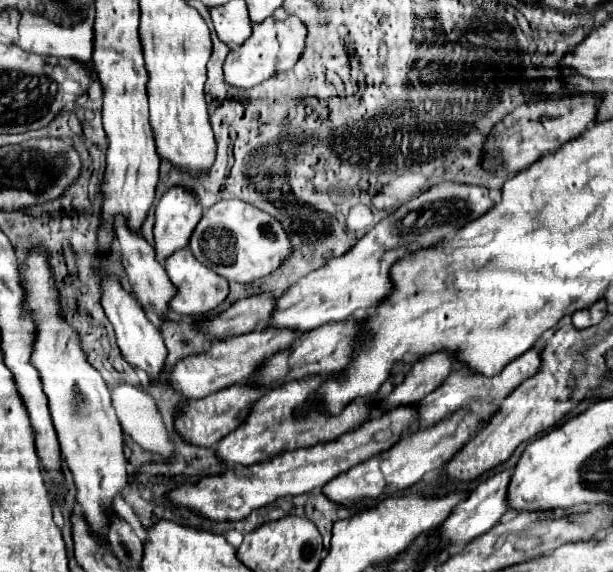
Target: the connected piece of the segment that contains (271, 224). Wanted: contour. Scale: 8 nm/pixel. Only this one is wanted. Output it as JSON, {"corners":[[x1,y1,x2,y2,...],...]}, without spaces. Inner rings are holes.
{"corners":[[222,200,208,208,202,220,196,224,188,248,196,260,200,260,216,274,242,284,268,276,292,252,290,236,282,230,280,222,242,200]]}

